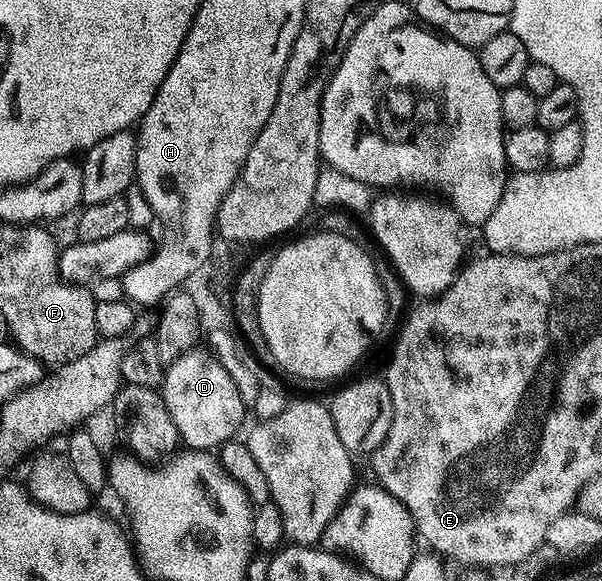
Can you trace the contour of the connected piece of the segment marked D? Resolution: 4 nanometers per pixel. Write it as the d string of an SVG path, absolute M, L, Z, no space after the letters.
M205 347L187 351L169 364L159 392L175 423L178 438L190 449L213 451L234 440L245 413L247 417L247 407L239 399L239 391L235 391L235 379L227 375L227 367L219 363L217 354Z

